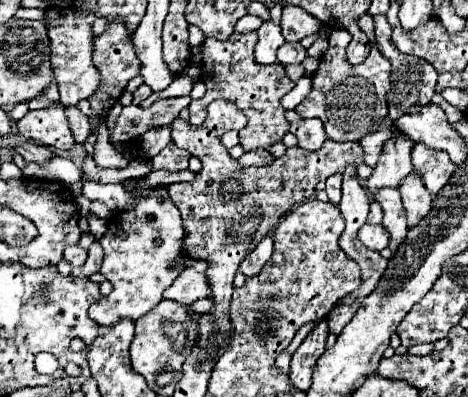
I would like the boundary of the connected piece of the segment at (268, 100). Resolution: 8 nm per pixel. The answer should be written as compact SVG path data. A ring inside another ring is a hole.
M235 32L229 40L213 40L205 38L203 42L203 66L201 66L201 80L207 86L207 94L201 100L193 100L189 104L191 118L189 122L193 126L199 126L205 122L207 106L217 100L225 98L239 106L239 110L247 116L249 124L241 130L241 146L245 152L251 150L267 150L275 142L281 142L283 136L289 132L289 122L285 120L285 108L281 106L281 98L295 86L281 64L275 66L259 66L253 58L253 48L257 44L257 32L239 34Z

